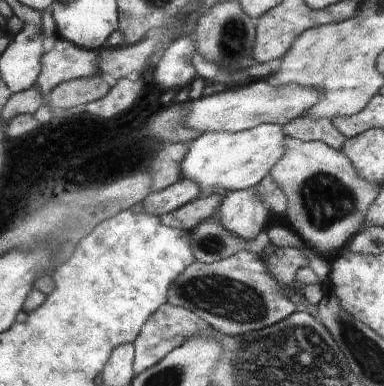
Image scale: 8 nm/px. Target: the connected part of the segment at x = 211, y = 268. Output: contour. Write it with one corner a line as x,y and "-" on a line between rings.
246,250
209,264
192,263
170,283
167,303
194,311
216,332
228,336
270,327
299,309
274,280
260,255

